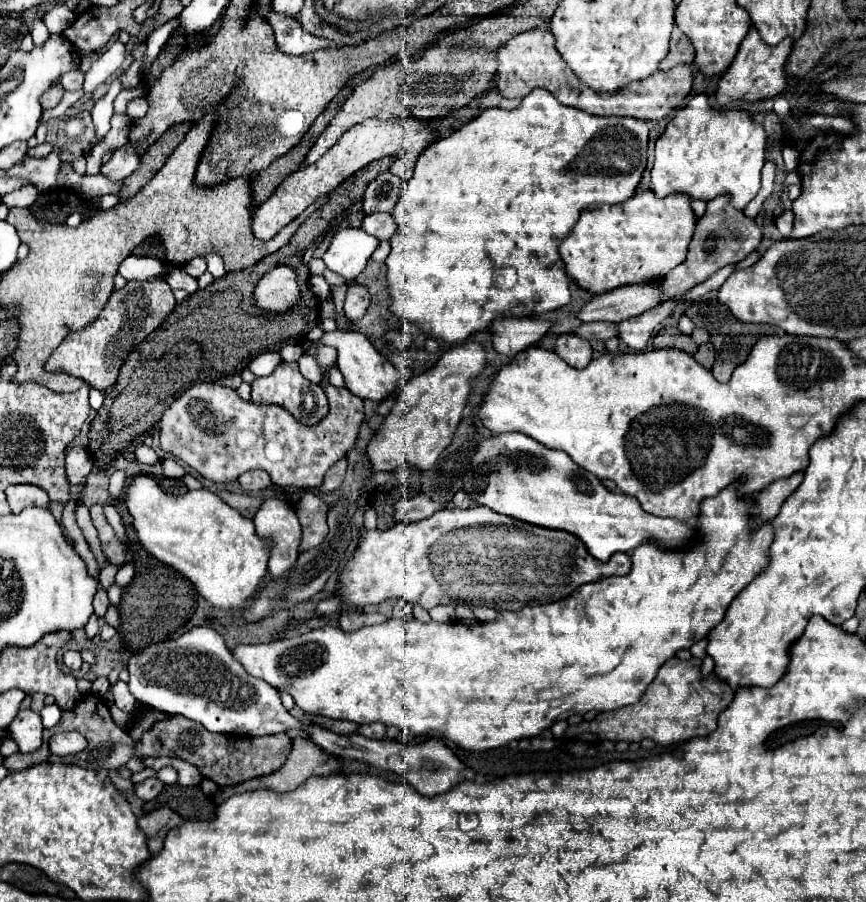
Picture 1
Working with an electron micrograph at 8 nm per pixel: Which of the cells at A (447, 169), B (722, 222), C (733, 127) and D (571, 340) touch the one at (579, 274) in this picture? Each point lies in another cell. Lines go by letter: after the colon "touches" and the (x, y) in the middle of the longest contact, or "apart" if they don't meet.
A: touches (574, 226)
B: touches (687, 250)
C: touches (670, 193)
D: apart

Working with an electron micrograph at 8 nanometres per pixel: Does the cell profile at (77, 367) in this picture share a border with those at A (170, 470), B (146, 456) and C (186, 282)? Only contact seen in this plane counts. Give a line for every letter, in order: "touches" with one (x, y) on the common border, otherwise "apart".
A: apart
B: apart
C: touches (168, 283)

